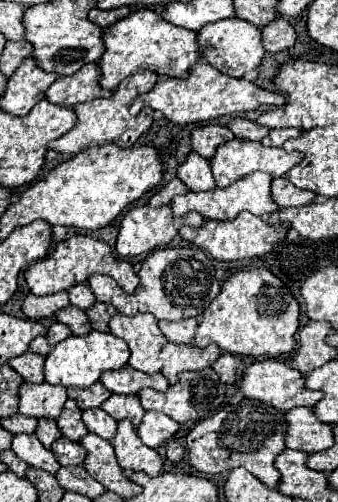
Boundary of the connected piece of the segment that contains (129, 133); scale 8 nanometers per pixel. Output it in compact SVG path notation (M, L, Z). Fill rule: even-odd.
M135 73L131 77L127 77L125 81L121 81L121 85L113 91L111 97L107 99L93 99L93 101L85 101L81 105L77 105L73 111L77 115L77 123L71 131L67 131L63 137L55 139L49 143L51 151L57 151L64 155L76 155L77 153L93 146L107 145L107 143L115 143L119 147L131 147L135 145L135 141L151 127L153 123L153 109L145 107L141 115L129 115L129 103L149 91L157 81L155 73Z

